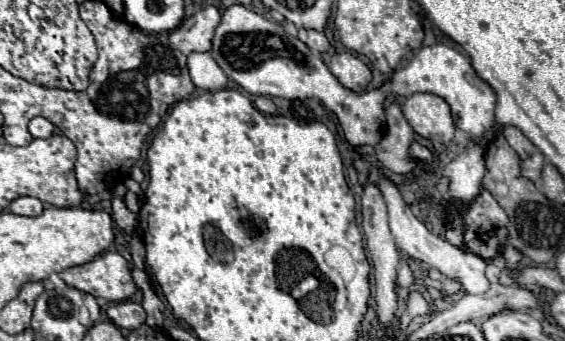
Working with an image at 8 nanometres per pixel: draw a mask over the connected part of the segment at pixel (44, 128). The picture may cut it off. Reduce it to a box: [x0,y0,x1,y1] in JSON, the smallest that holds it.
[28,117,54,139]

